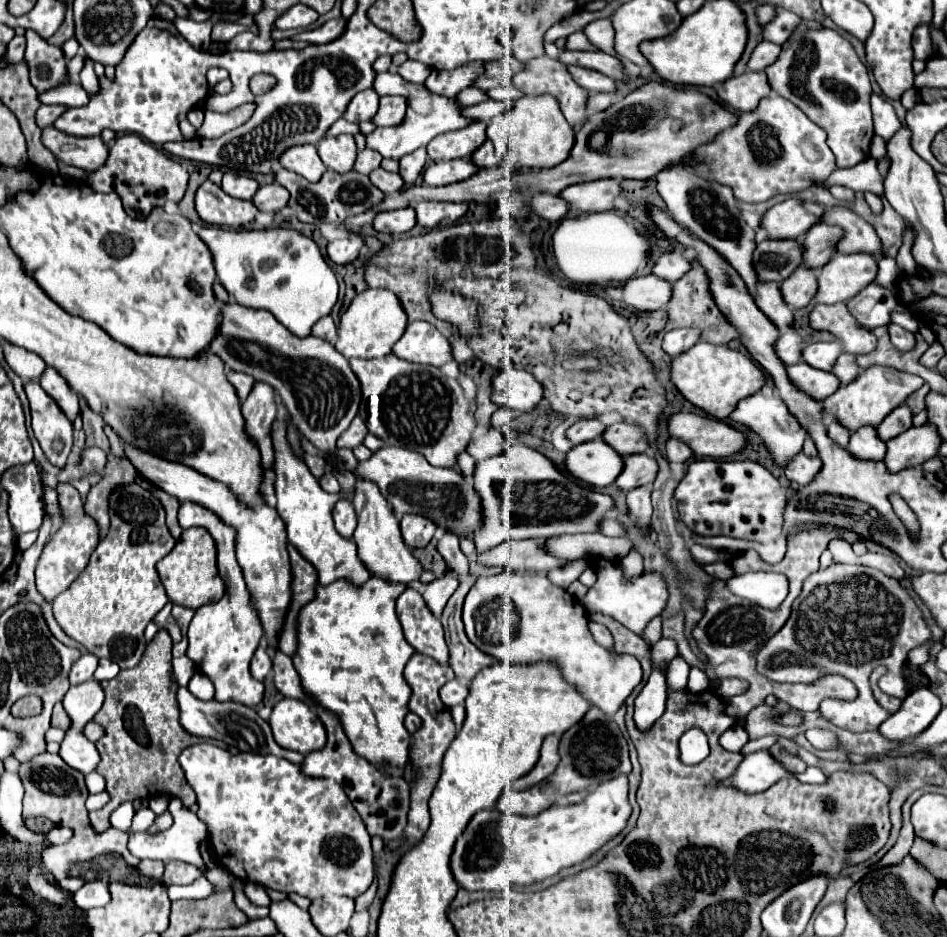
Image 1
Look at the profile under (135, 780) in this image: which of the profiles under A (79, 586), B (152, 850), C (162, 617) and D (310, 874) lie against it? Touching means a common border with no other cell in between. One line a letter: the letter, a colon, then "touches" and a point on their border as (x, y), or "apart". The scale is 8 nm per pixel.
A: touches (138, 661)
B: touches (181, 801)
C: touches (167, 631)
D: touches (184, 771)

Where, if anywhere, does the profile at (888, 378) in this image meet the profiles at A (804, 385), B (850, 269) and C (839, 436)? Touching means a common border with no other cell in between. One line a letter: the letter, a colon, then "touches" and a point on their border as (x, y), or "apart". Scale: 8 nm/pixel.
A: touches (830, 394)
B: apart
C: touches (840, 425)

